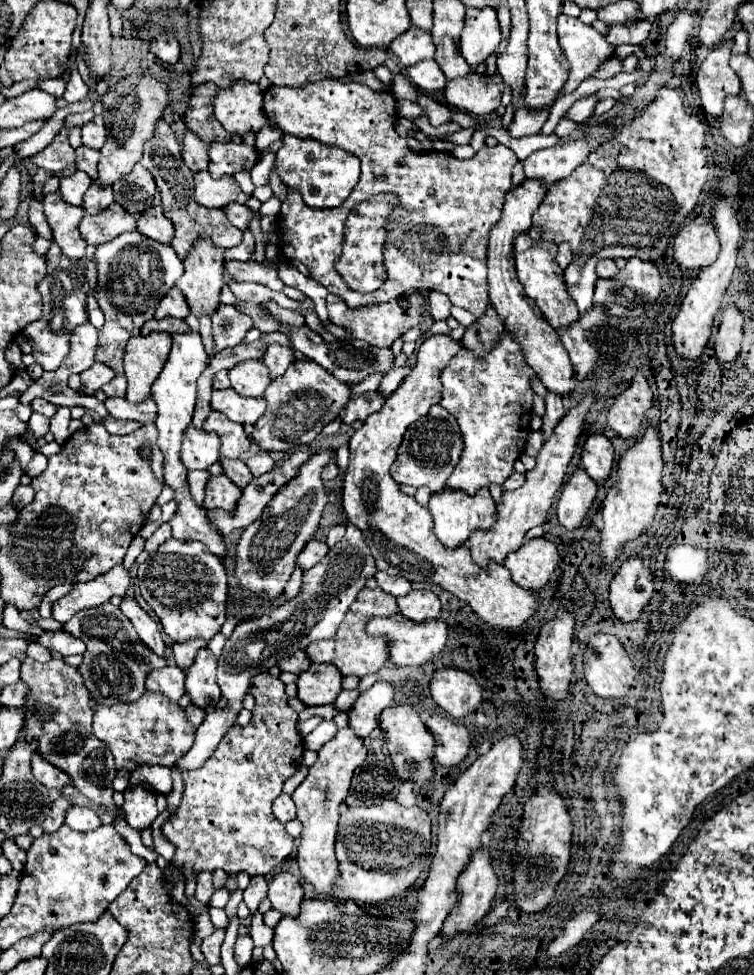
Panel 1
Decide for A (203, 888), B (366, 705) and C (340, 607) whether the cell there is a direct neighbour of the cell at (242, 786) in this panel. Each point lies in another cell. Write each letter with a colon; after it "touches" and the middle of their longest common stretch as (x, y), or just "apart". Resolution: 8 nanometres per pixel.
A: touches (202, 871)
B: apart
C: touches (212, 753)

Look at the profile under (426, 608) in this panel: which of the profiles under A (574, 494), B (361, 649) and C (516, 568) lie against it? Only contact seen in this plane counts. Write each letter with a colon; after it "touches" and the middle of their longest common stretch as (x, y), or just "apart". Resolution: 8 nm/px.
A: apart
B: touches (397, 605)
C: apart

